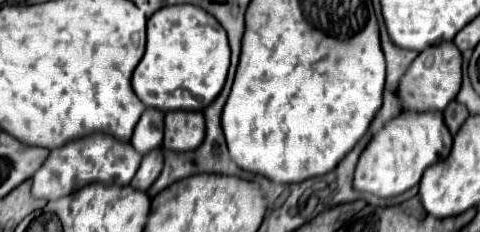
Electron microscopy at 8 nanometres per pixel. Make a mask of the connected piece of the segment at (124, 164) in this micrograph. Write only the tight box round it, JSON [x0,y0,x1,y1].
[33,133,141,201]

